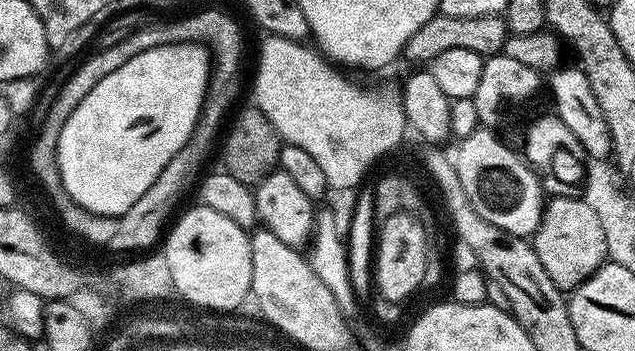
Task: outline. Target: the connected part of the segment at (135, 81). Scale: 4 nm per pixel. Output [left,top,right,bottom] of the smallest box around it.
[56,42,212,215]

